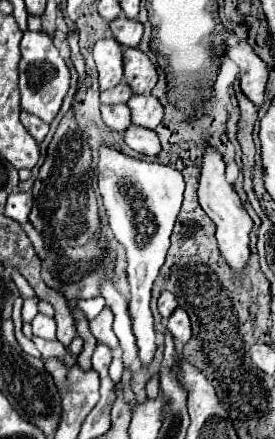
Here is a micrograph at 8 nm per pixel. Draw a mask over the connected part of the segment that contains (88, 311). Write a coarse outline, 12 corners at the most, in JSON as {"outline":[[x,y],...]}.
{"outline":[[102,295],[78,301],[88,319],[94,319],[104,309]]}

